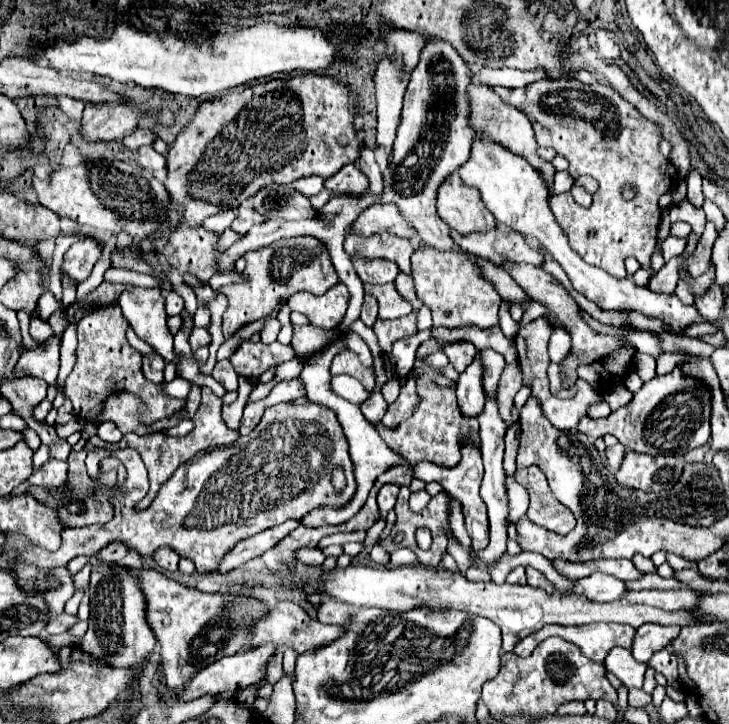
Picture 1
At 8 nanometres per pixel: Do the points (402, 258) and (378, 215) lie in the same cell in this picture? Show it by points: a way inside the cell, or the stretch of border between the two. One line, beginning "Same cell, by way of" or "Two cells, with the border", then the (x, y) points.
Two cells, with the border (349, 230), (356, 232), (356, 235), (361, 236), (372, 236), (378, 233), (390, 232), (391, 234), (395, 234), (395, 236), (415, 240)

